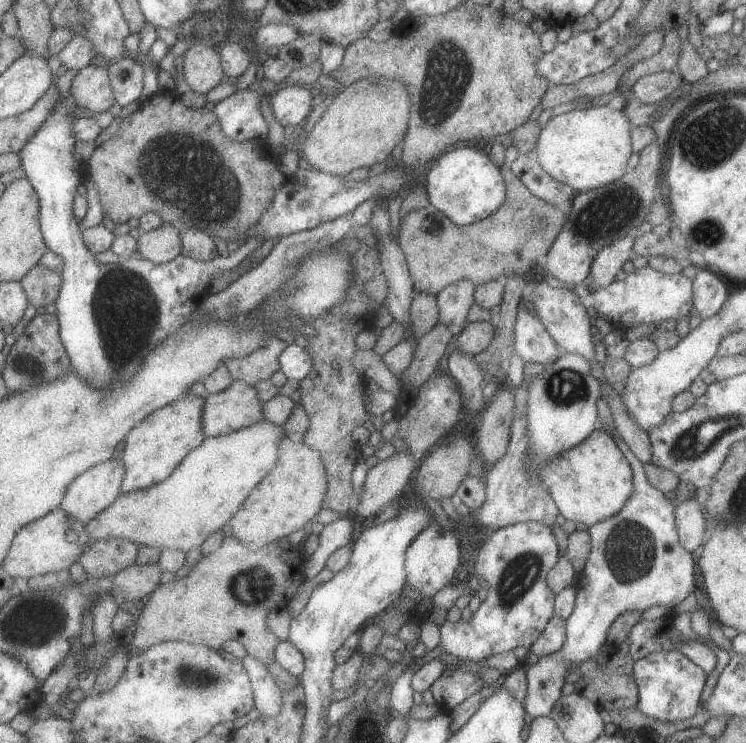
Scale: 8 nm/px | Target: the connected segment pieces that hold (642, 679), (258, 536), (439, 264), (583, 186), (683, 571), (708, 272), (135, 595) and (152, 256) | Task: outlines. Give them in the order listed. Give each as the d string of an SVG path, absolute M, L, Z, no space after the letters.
M680 650L650 653L635 661L633 671L639 690L636 707L642 714L660 722L678 722L688 720L698 712L700 695L709 674Z
M286 435L281 442L277 467L256 487L250 500L246 500L246 508L242 508L242 512L234 518L235 536L248 548L260 550L304 529L304 526L316 521L324 508L329 480L329 468L322 452L312 448L304 438Z
M507 166L505 180L509 194L502 206L488 219L467 225L456 224L442 209L430 204L408 215L401 223L401 245L406 253L414 280L414 288L419 293L439 295L445 288L461 280L471 280L475 286L501 280L503 277L520 273L524 276L531 266L537 264L540 256L546 256L561 231L567 216L556 205L551 205L530 192Z
M620 94L590 108L552 117L539 134L535 159L549 176L570 186L575 193L618 180L628 170L628 160L634 153L630 141L634 125L625 113L626 104Z
M602 396L596 402L599 423L609 431L616 445L622 450L624 456L631 464L634 480L633 491L625 505L610 518L593 524L589 529L592 548L588 555L583 571L578 575L576 582L575 607L572 614L567 618L567 637L560 650L555 653L540 657L537 663L530 665L527 671L527 695L526 712L533 717L549 717L554 703L562 695L562 688L567 682L567 676L575 668L575 665L590 659L597 659L605 647L607 636L612 623L626 611L643 612L651 606L663 607L665 613L672 613L673 608L678 606L687 596L694 592L694 560L692 553L688 552L679 541L676 528L676 507L673 499L666 498L664 493L648 482L645 473L645 463L640 462L638 457L627 447L622 437L615 428L613 414L608 399Z
M701 264L693 279L693 295L693 307L707 319L719 310L730 294L716 270Z
M140 565L120 571L114 578L114 592L117 601L121 604L126 600L142 600L152 596L162 584L161 565Z
M165 223L156 230L142 234L139 252L144 259L157 264L172 262L185 252L183 235L173 224Z

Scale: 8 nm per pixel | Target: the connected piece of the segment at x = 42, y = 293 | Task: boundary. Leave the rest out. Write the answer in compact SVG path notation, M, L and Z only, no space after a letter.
M38 265L22 280L29 292L31 304L36 308L58 302L65 281L63 271L51 269L46 265Z

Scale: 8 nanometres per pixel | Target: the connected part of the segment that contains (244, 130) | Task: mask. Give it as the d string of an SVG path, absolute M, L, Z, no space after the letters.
M239 90L229 92L224 100L217 103L214 111L221 118L225 133L230 138L237 141L267 138L270 134L270 124L262 112L263 97L261 91Z

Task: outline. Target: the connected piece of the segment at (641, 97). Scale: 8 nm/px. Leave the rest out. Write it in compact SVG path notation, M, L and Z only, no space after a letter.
M678 70L652 73L636 81L631 88L633 96L643 103L664 101L668 95L682 84L683 76Z

